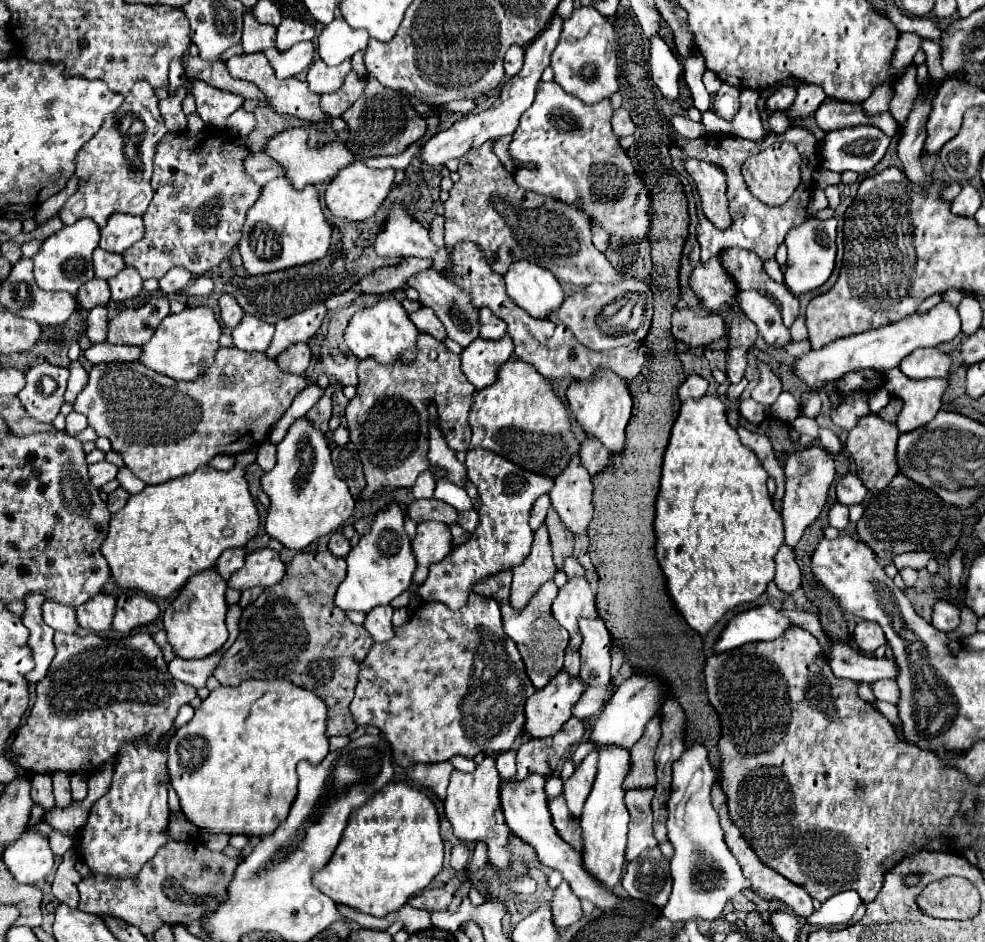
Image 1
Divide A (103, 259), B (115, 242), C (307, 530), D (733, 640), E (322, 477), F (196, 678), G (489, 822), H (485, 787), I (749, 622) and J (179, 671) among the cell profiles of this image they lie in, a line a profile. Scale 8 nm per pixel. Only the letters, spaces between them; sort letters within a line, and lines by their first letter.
A
B
C E
D I
F J
G H

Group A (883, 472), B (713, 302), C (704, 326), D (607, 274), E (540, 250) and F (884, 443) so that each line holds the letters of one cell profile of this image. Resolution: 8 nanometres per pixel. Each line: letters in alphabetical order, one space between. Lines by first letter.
A F
B
C
D E

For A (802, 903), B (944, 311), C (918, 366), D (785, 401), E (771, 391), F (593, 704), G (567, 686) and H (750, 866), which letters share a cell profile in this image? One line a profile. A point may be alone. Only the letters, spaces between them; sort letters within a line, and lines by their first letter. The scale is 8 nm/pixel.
A H
B
C
D
E
F
G

